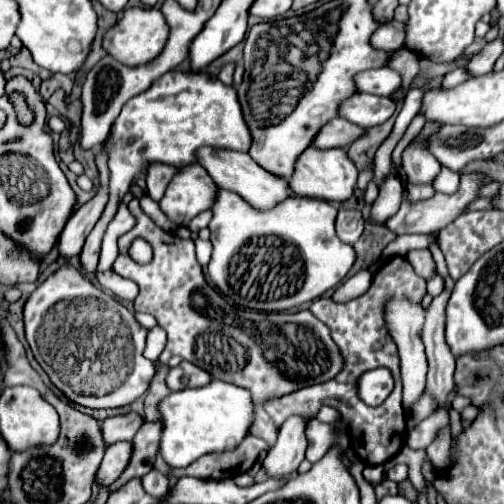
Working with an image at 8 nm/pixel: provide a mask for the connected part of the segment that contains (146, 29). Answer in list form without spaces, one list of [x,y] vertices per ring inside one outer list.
[[[154,7],[126,9],[124,17],[114,25],[114,29],[110,29],[106,33],[104,49],[126,65],[146,65],[162,53],[168,37],[170,37],[170,25],[166,23],[166,17],[158,9],[154,9]]]

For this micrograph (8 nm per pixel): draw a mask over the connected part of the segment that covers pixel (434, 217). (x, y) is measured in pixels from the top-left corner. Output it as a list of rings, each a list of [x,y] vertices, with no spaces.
[[[464,173],[460,177],[458,191],[452,193],[452,195],[434,193],[434,197],[430,197],[426,201],[418,201],[414,205],[410,205],[404,197],[400,213],[390,217],[390,221],[386,221],[386,227],[396,235],[404,235],[404,233],[438,233],[444,227],[448,227],[454,219],[458,219],[468,209],[468,205],[480,197],[482,187],[484,187],[484,173]]]

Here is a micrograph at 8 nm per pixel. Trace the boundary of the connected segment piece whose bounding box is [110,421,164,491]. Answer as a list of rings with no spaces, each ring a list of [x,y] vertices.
[[[146,421],[140,431],[136,433],[134,437],[134,451],[132,451],[132,459],[126,467],[126,471],[122,473],[122,477],[118,479],[118,483],[114,481],[110,485],[110,491],[112,489],[118,489],[120,485],[124,485],[126,481],[134,479],[134,477],[142,477],[146,475],[148,471],[152,471],[154,467],[154,461],[156,461],[156,453],[160,449],[160,437],[162,437],[162,431],[164,431],[164,425],[162,421]]]

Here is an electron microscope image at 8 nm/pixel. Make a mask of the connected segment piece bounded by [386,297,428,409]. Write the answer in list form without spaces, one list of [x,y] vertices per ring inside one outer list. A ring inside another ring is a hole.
[[[394,297],[386,305],[386,321],[388,321],[390,335],[398,345],[402,385],[404,385],[404,407],[410,409],[410,405],[420,397],[420,393],[426,387],[426,369],[428,369],[428,365],[426,365],[424,345],[422,345],[422,339],[420,339],[420,331],[422,331],[422,325],[424,325],[424,309],[420,305],[414,305],[414,303],[406,301],[404,297]]]

